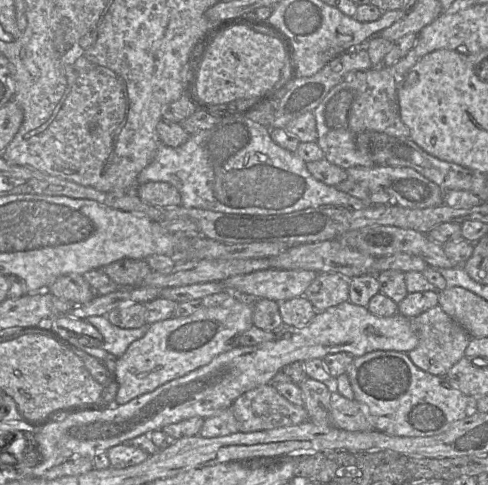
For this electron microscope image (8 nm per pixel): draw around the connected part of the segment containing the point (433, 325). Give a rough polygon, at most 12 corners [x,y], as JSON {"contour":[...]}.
{"contour":[[438,305],[412,318],[407,354],[445,376],[472,337]]}

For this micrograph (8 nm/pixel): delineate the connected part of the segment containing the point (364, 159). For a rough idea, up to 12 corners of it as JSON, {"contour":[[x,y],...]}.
{"contour":[[356,72],[313,111],[324,159],[374,167],[356,145],[370,130],[409,138],[398,78]]}

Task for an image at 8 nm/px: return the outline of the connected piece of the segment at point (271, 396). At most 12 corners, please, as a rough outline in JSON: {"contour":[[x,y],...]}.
{"contour":[[274,385],[232,403],[239,432],[309,421]]}

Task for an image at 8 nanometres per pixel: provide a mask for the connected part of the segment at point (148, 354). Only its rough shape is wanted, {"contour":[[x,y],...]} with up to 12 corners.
{"contour":[[253,301],[149,325],[117,358],[122,405],[238,346]]}

